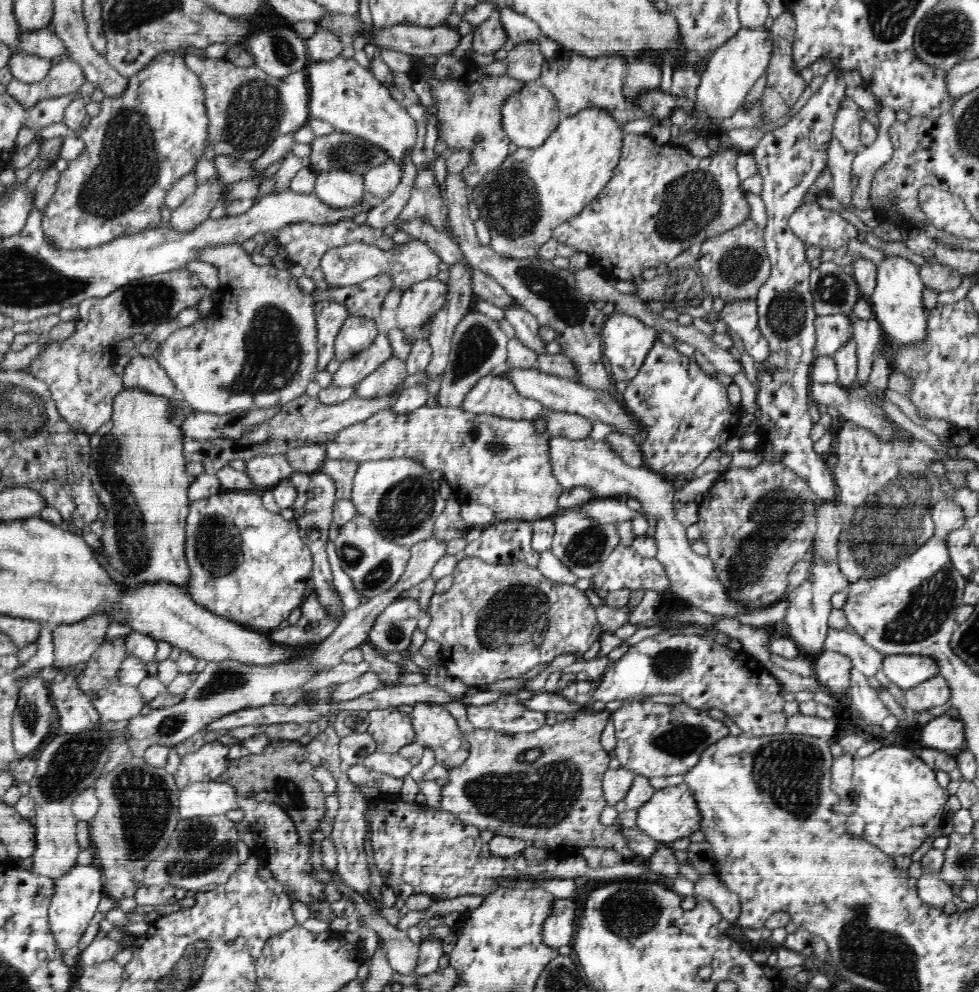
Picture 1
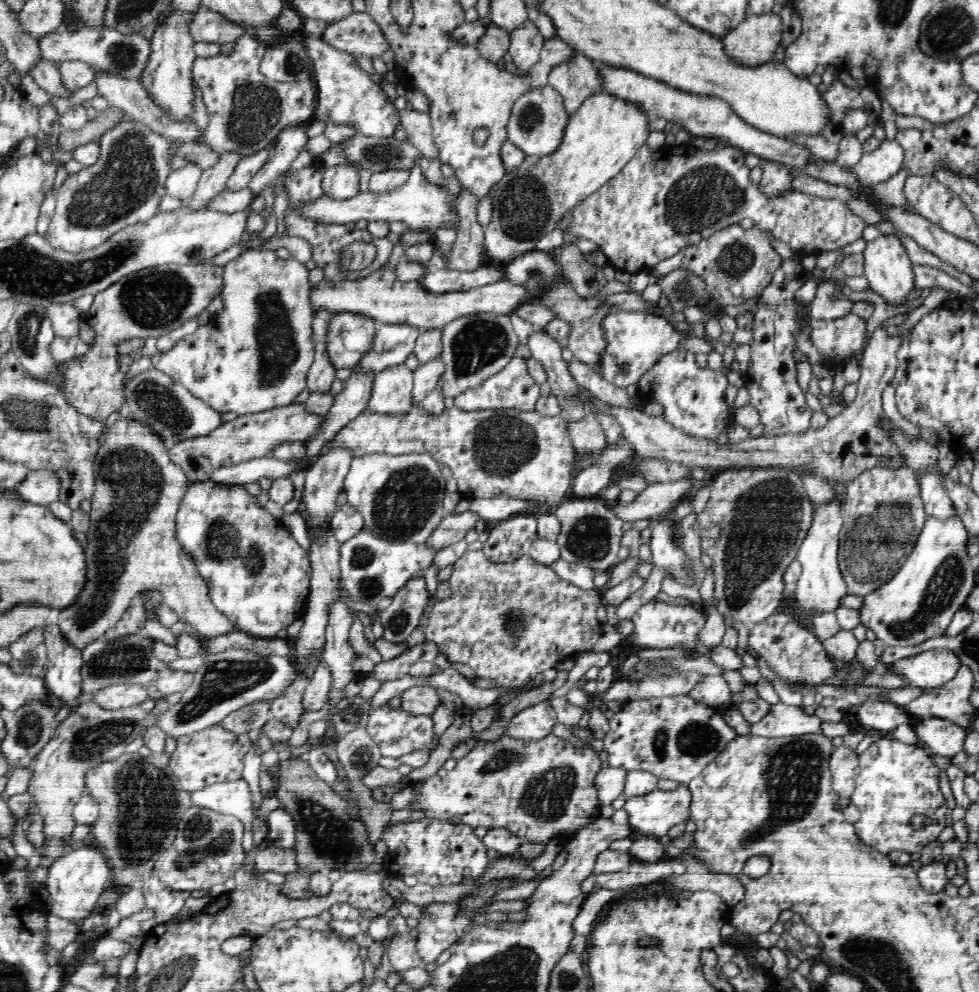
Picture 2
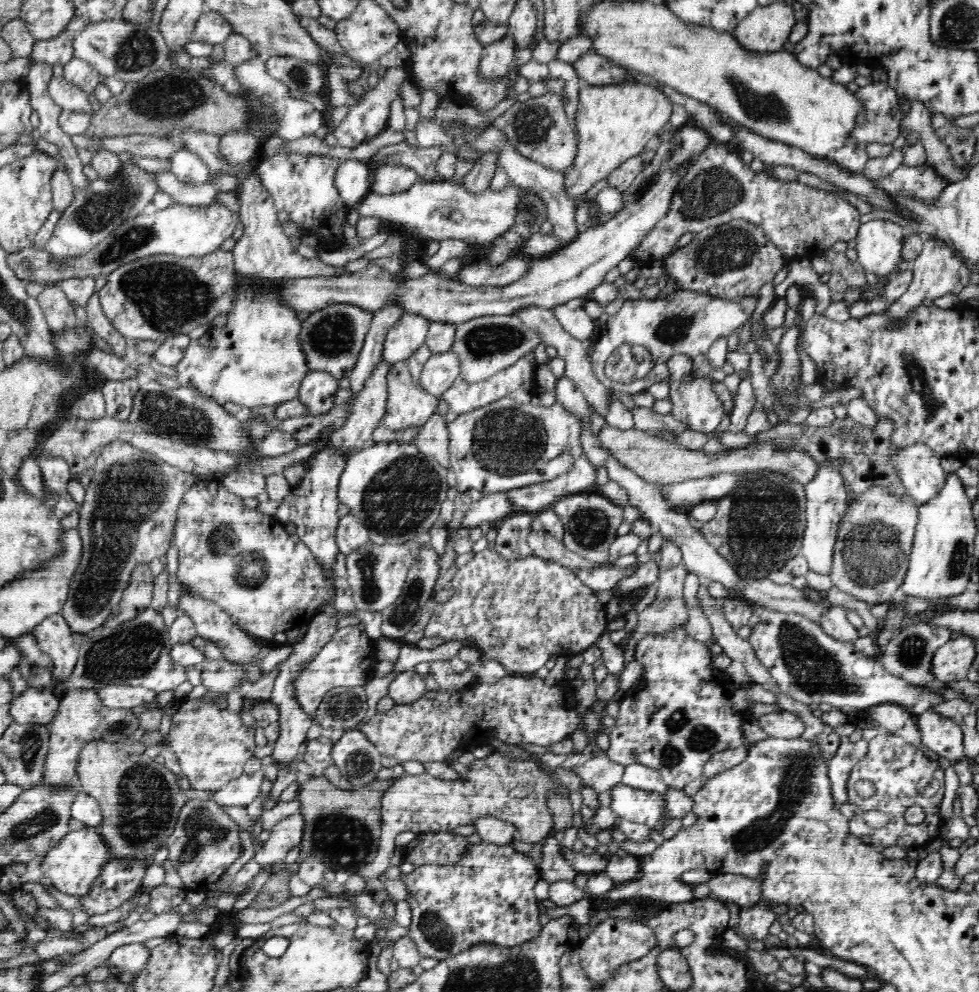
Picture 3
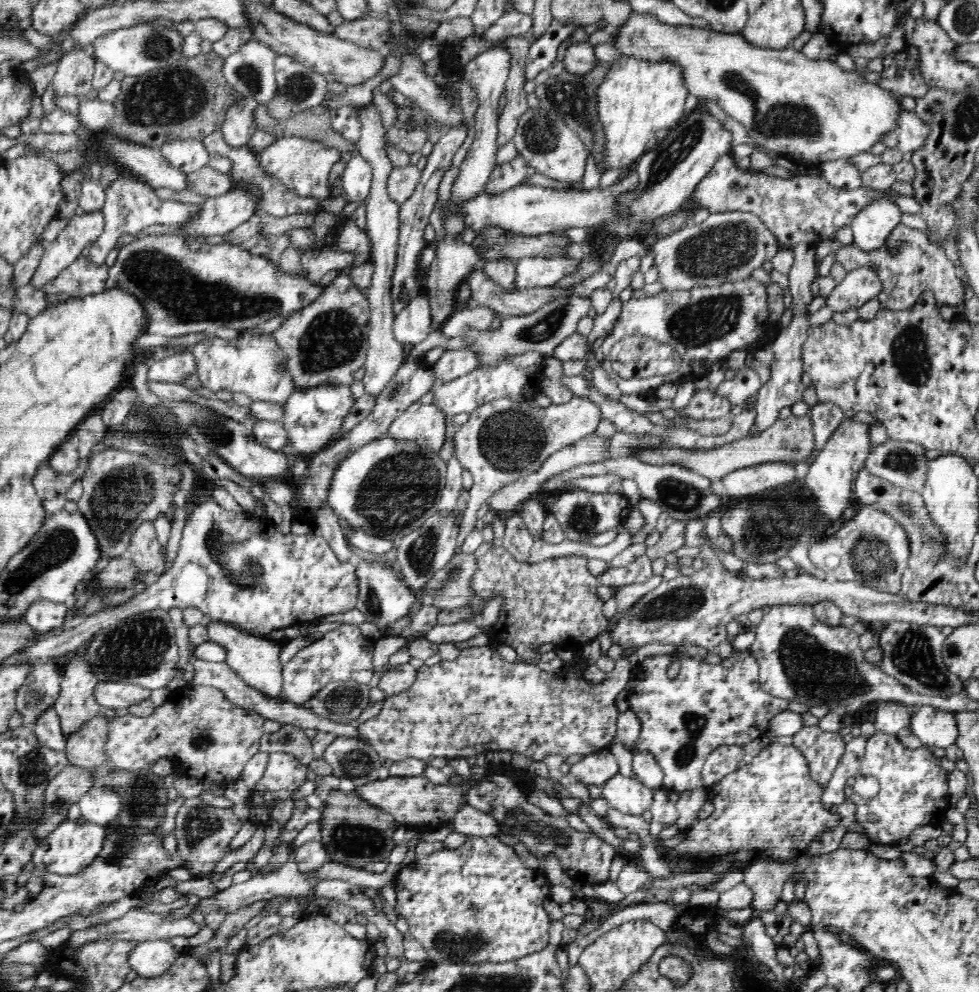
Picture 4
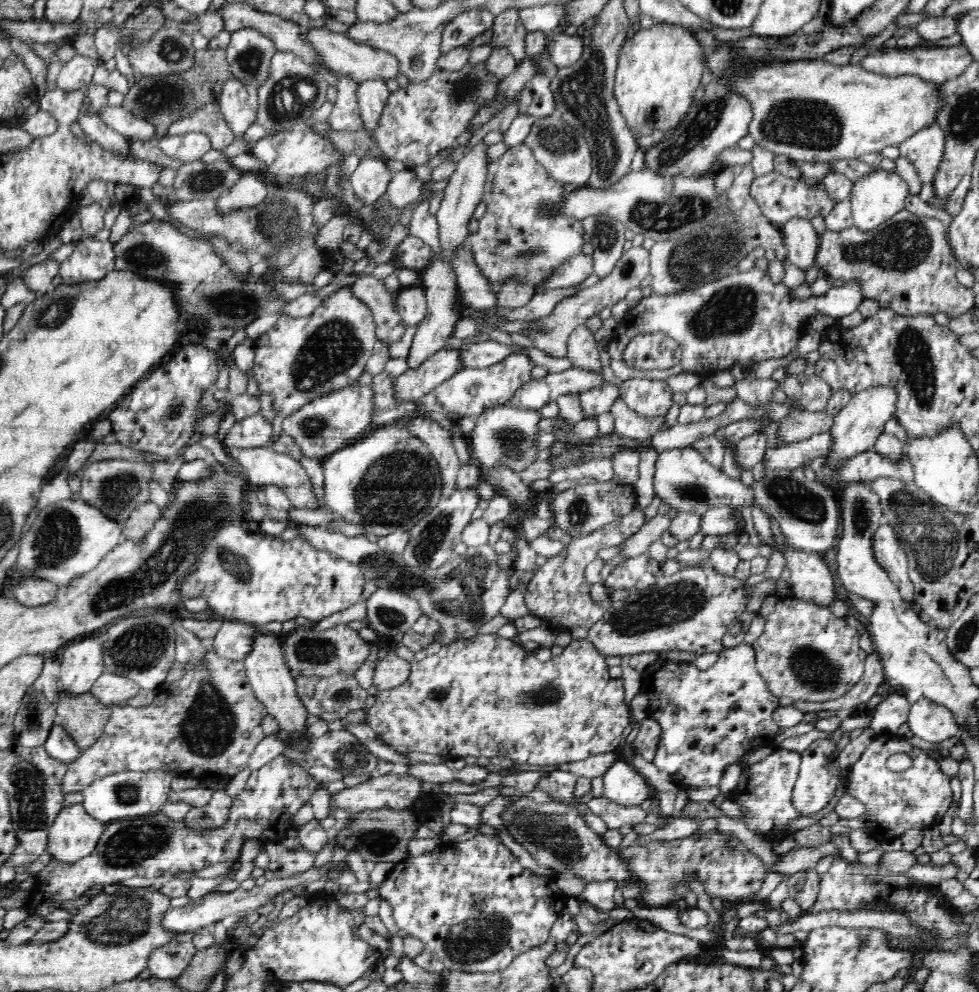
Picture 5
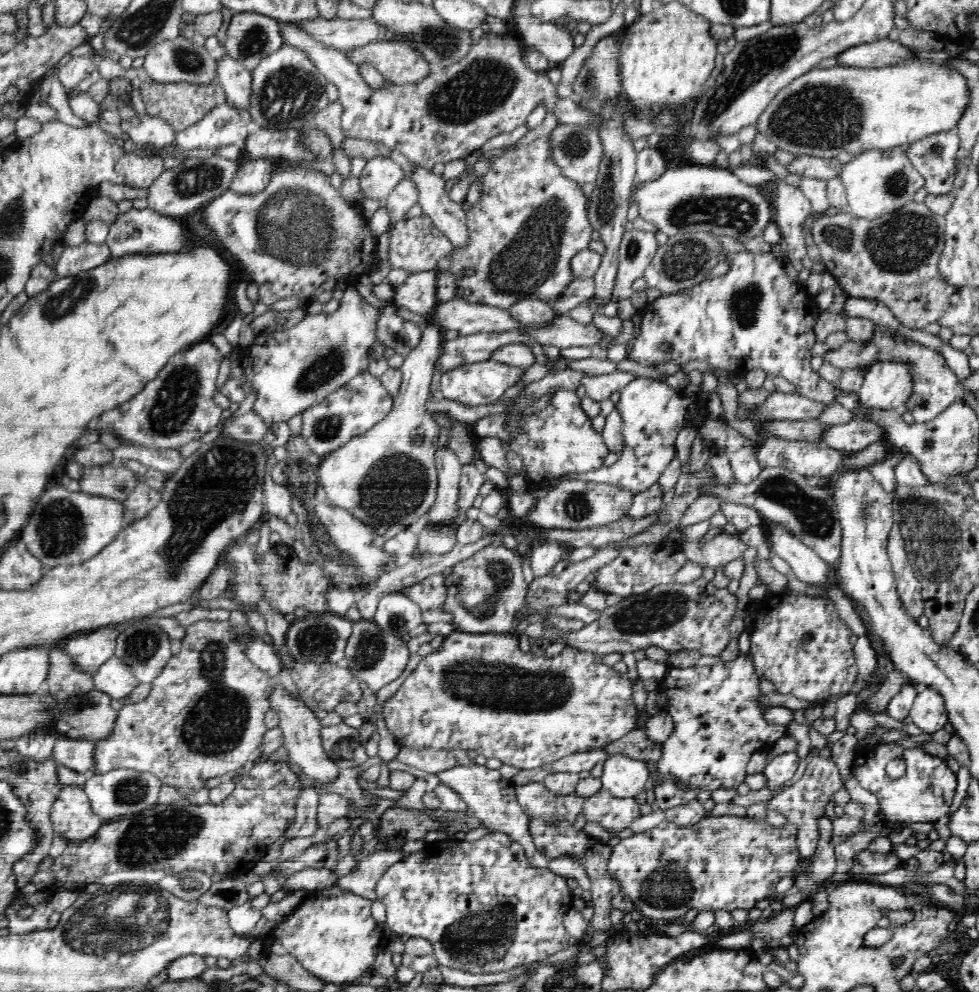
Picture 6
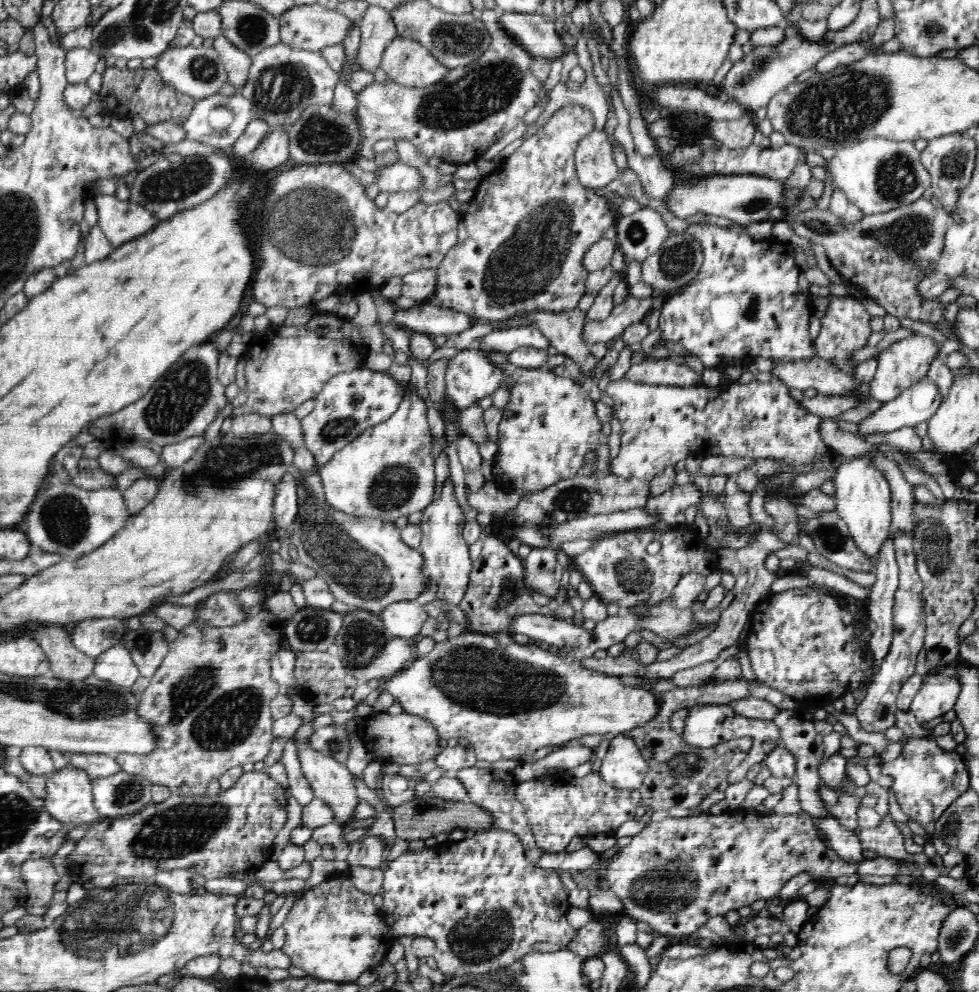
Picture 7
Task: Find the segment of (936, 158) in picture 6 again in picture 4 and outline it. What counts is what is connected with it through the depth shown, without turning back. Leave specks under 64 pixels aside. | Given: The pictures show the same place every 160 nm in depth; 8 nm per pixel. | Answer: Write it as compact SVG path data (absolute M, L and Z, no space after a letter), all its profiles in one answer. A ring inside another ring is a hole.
M902 110L896 130L888 132L880 142L887 148L896 149L901 153L914 152L924 146L930 134L930 127L926 126L914 111Z

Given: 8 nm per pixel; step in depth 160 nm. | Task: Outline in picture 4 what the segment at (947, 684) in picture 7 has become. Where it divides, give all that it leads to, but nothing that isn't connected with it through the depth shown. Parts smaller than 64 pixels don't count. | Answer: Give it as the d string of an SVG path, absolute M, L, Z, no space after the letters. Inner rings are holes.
M921 706L911 716L909 728L927 748L946 748L956 742L957 722L952 712L934 706Z

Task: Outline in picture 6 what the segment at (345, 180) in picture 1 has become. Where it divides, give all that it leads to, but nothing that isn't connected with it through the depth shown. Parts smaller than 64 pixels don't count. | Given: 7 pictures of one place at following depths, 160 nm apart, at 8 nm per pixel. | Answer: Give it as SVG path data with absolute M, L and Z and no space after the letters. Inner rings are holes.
M373 157L367 160L359 176L359 184L364 197L383 202L404 177L400 165L390 157Z

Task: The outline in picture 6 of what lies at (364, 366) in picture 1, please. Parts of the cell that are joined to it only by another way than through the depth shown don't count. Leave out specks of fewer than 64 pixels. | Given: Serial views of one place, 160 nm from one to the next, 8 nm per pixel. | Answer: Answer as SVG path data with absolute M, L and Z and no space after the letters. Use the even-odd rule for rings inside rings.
M439 270L412 273L405 282L395 288L392 302L410 312L427 318L438 304L436 298L436 278Z

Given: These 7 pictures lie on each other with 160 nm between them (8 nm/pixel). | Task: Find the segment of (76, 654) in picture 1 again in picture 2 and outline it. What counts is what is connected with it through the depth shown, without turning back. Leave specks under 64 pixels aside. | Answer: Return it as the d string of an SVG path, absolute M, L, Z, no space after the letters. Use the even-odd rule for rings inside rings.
M127 416L126 419L118 419L105 434L105 441L97 450L93 470L96 477L89 513L90 525L86 533L88 543L83 546L87 582L83 592L78 594L78 599L69 608L60 611L58 618L58 627L67 641L74 648L84 650L90 642L102 637L122 619L134 596L153 590L160 591L163 604L172 608L196 632L210 638L234 631L235 627L228 617L224 617L214 607L209 596L210 588L201 578L193 559L183 552L176 539L176 516L190 482L181 467L170 459L166 443L160 435L152 433L150 425L136 419Z

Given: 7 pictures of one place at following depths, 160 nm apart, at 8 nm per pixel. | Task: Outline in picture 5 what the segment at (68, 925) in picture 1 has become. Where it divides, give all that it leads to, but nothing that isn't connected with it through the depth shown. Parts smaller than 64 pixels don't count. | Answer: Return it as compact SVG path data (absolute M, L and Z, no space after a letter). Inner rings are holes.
M81 803L64 807L56 817L54 825L50 828L46 852L49 852L54 860L65 863L76 862L88 856L96 848L106 826L92 818Z

